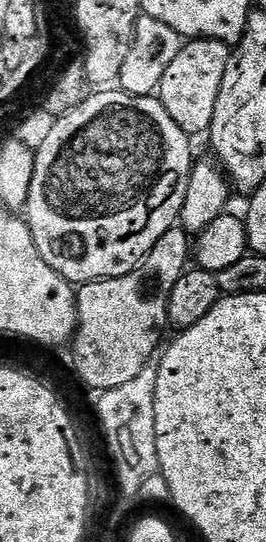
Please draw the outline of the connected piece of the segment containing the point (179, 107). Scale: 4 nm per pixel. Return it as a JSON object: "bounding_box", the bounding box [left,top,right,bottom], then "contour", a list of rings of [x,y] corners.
{"bounding_box":[159,39,230,135],"contour":[[[189,39],[182,44],[179,55],[175,55],[171,67],[167,67],[167,75],[163,75],[159,90],[159,100],[175,119],[175,123],[190,135],[208,134],[211,119],[215,115],[215,99],[219,99],[219,87],[223,87],[223,79],[229,62],[230,46],[222,41]]]}

